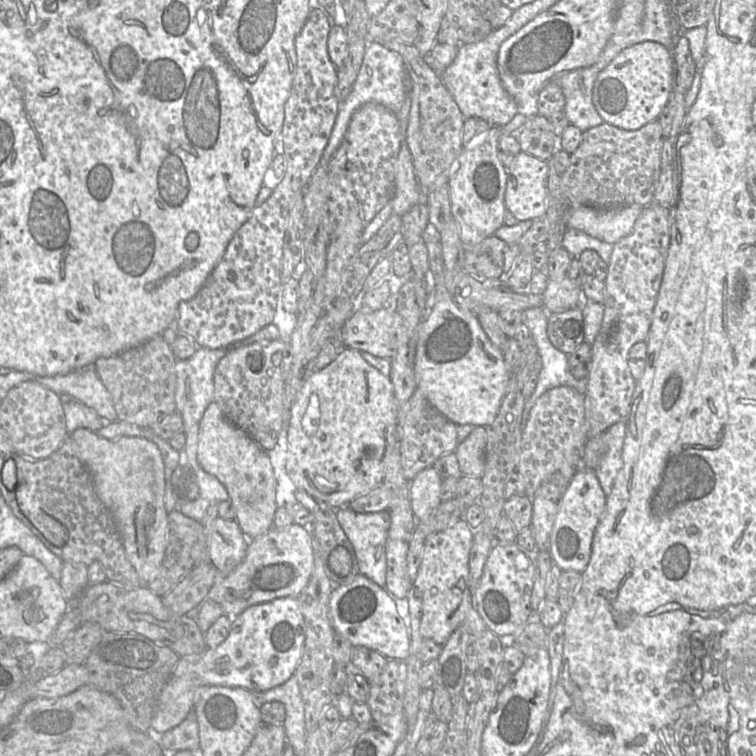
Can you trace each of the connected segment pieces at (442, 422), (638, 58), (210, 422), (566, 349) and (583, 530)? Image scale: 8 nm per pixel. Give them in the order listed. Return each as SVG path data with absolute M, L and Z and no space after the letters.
M418 387L398 411L398 422L399 427L398 433L396 433L396 441L399 441L400 444L403 475L408 481L412 481L425 468L433 467L434 462L444 454L454 452L458 445L457 425L433 407Z
M644 41L624 49L598 75L592 100L605 123L635 131L659 118L674 88L672 50L658 42Z
M215 402L208 405L200 421L197 461L226 488L234 507L235 521L248 539L259 537L272 528L276 512L276 479L267 451L232 424Z
M582 308L561 313L548 313L548 337L558 350L567 355L584 342L584 318Z
M580 468L563 495L549 539L548 549L554 564L561 570L585 572L592 557L595 533L604 516L607 501L608 497L600 485L595 470Z

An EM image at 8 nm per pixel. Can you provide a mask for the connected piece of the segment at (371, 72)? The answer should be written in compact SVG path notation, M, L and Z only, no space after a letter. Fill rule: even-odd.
M368 41L357 79L349 95L340 103L335 124L319 163L328 163L332 158L344 139L353 114L359 108L369 103L375 103L386 107L397 115L403 106L406 95L405 67L401 55L378 42Z

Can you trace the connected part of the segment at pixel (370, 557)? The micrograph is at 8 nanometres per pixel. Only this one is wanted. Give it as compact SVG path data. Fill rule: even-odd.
M347 504L337 510L337 520L353 546L360 574L368 577L378 586L386 590L386 551L390 517L387 511L372 513L356 513Z

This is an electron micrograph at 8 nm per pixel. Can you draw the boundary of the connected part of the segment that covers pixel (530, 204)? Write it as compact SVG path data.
M522 151L508 169L505 207L519 221L545 216L548 176L548 161Z

